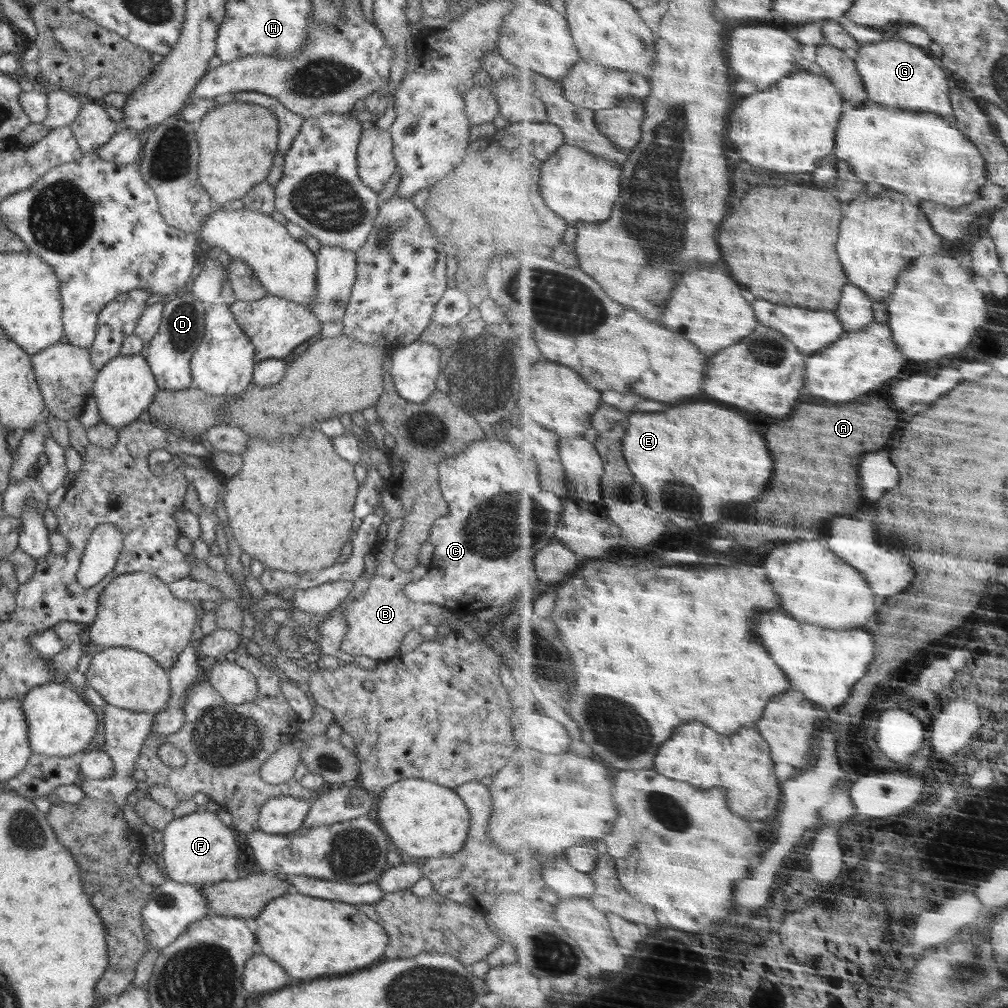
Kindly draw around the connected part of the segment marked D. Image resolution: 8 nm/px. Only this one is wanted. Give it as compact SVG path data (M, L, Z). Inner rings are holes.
M190 293L180 294L165 304L162 322L158 332L149 340L148 356L145 357L160 389L177 391L193 386L189 362L204 336L206 309L207 304L195 300Z

